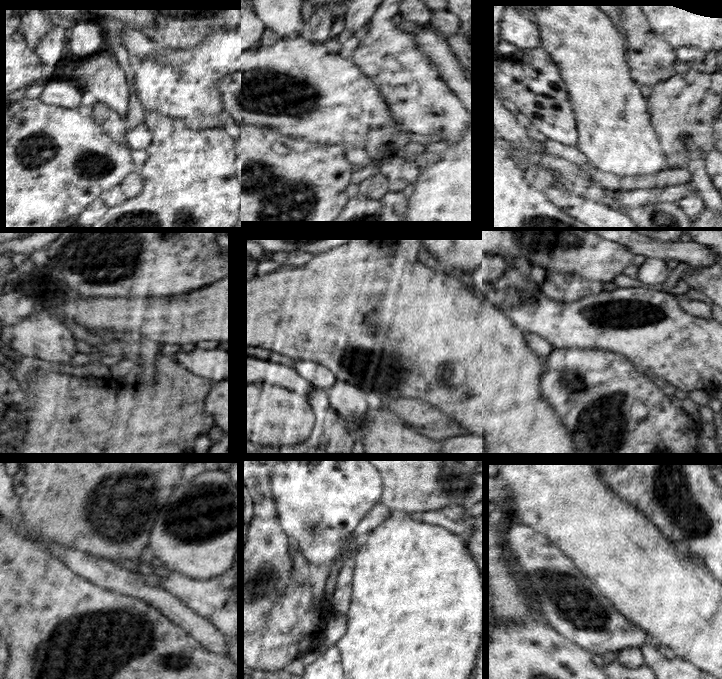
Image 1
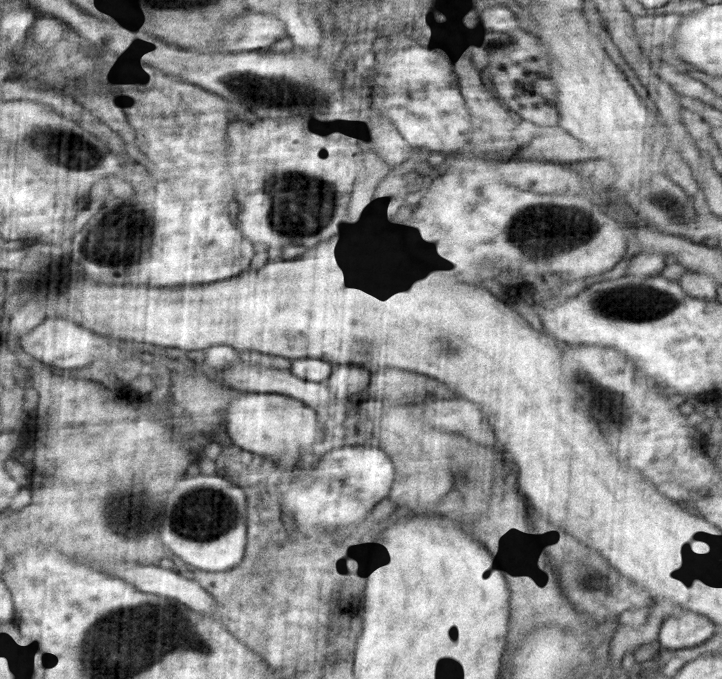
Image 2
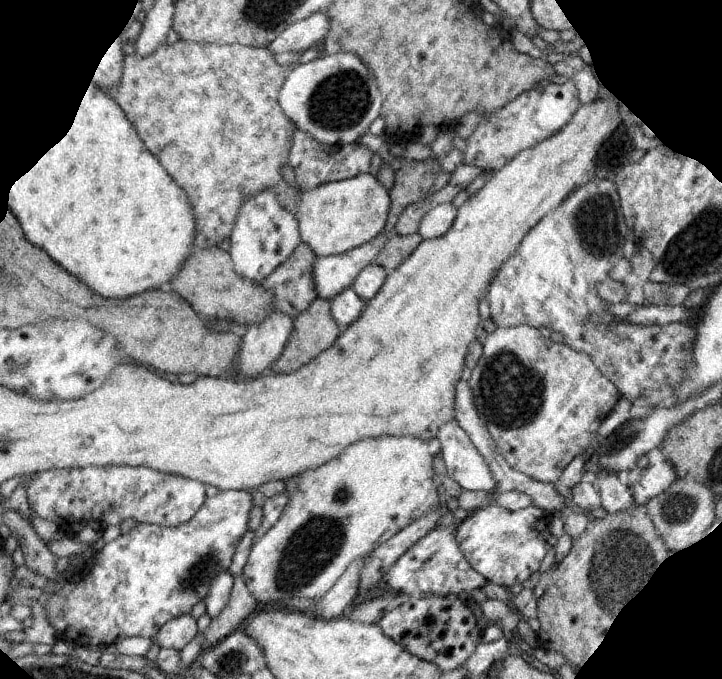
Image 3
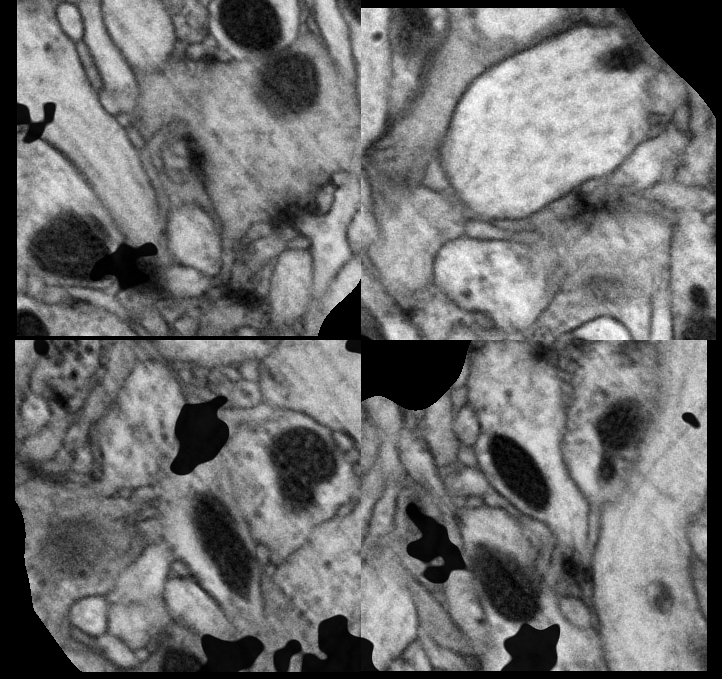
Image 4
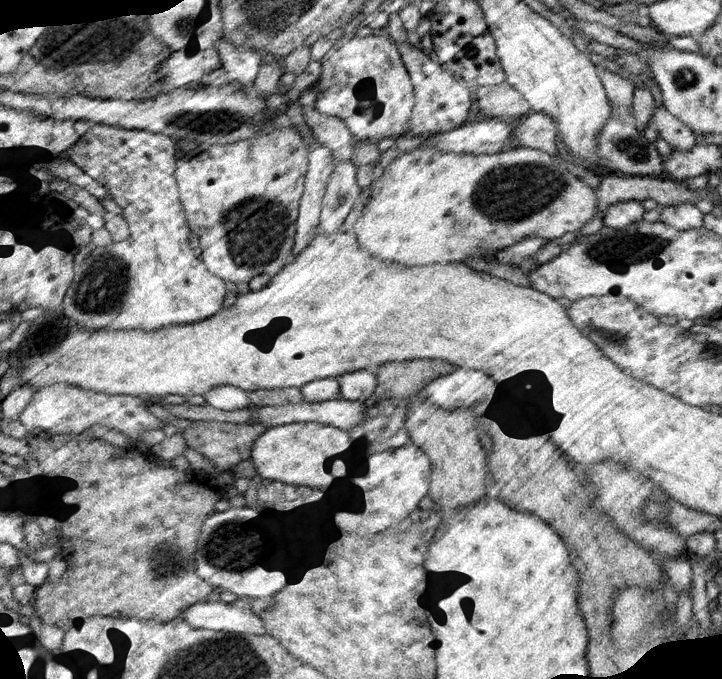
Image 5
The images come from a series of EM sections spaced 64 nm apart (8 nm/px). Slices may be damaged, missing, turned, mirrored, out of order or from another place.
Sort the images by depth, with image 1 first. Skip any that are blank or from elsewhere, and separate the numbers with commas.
1, 4, 2, 5, 3

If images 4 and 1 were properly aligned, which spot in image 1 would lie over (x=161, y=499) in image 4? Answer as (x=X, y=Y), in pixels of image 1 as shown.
(x=332, y=63)

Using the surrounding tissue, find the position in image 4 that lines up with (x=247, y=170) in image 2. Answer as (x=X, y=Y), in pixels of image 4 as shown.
(x=304, y=524)

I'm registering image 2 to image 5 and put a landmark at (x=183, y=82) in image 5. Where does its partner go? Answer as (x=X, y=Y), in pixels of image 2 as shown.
(x=253, y=47)

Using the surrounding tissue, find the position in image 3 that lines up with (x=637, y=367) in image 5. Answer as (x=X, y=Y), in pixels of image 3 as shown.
(x=117, y=472)

